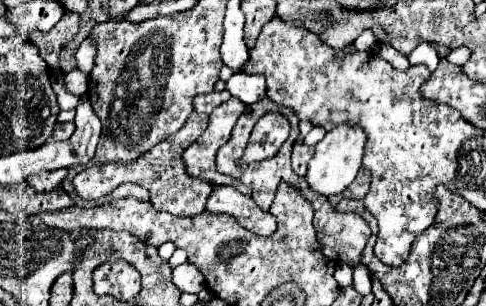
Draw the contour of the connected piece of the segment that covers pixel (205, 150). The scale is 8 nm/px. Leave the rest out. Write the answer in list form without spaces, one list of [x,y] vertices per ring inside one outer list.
[[[234,96],[226,100],[224,104],[220,104],[218,108],[214,108],[210,114],[208,128],[192,146],[188,146],[188,150],[184,150],[182,158],[184,158],[184,166],[188,174],[192,174],[194,178],[202,178],[210,184],[228,184],[228,186],[234,186],[238,192],[244,192],[250,196],[252,194],[250,188],[244,188],[238,180],[232,180],[230,176],[218,174],[216,162],[214,162],[216,150],[224,144],[224,140],[228,140],[236,124],[236,118],[240,118],[244,108],[246,108],[244,102],[240,102]]]

